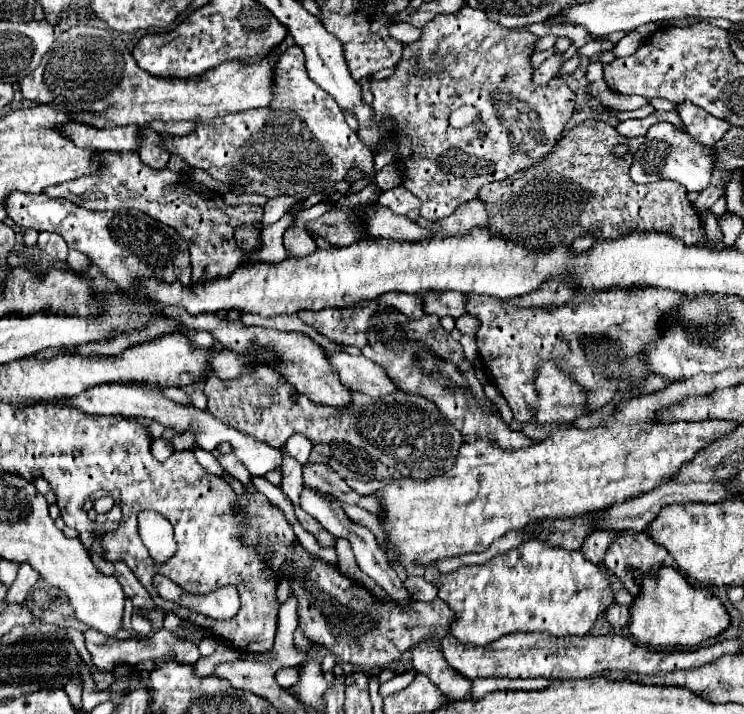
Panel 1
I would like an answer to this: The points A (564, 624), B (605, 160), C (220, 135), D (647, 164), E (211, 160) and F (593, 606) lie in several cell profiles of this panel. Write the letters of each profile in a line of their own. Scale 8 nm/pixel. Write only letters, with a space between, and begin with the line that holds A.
A F
B
C E
D

